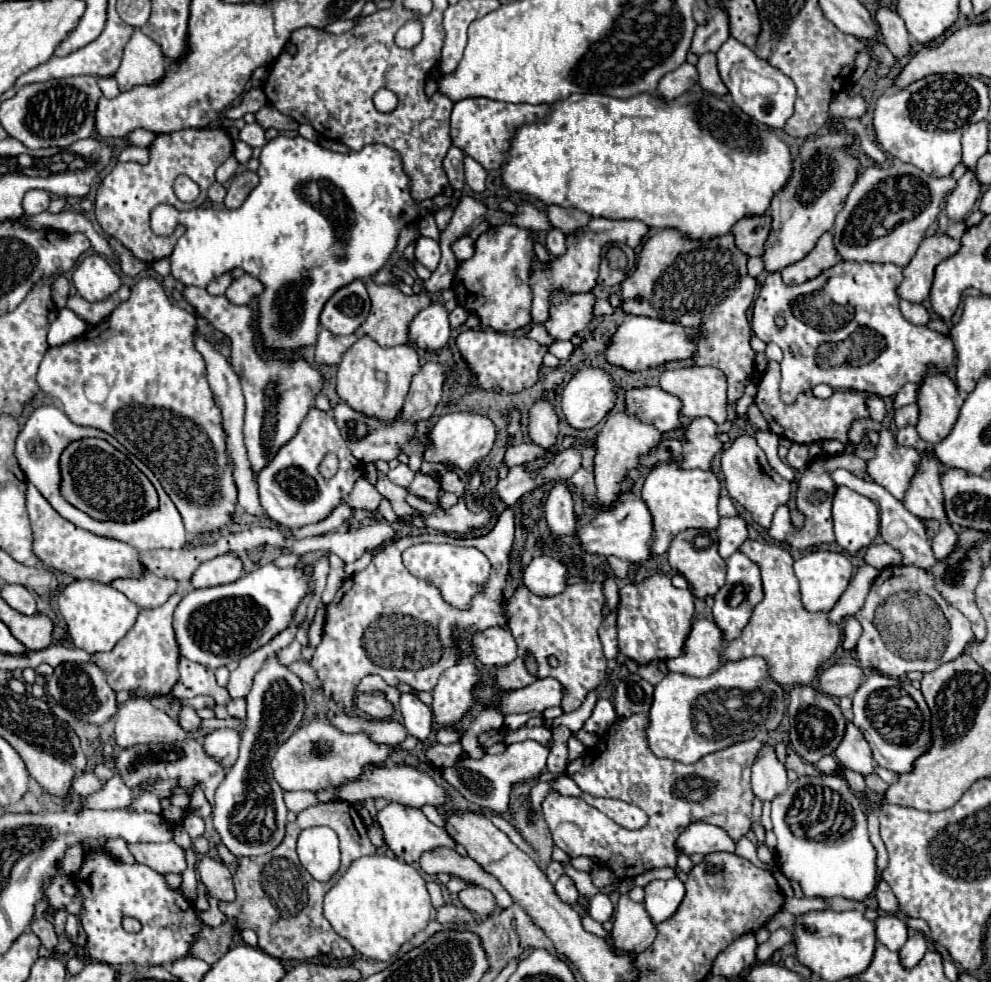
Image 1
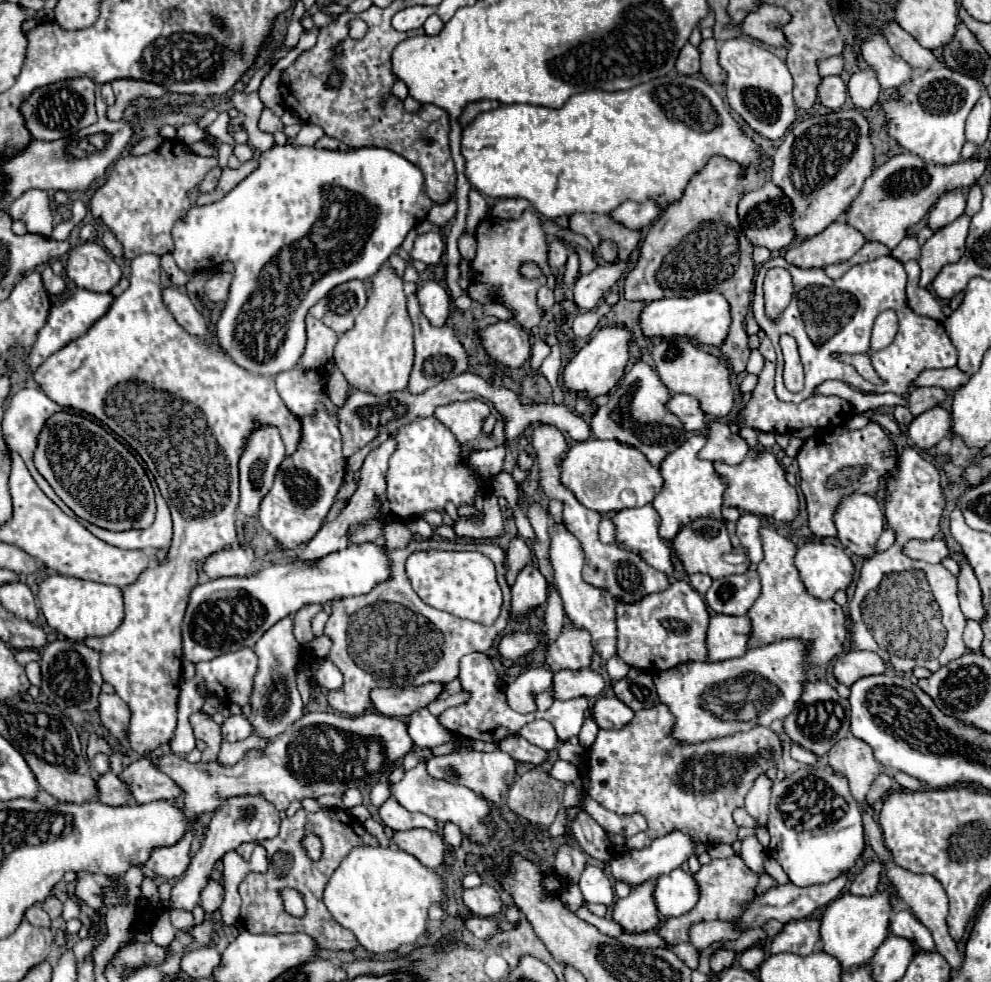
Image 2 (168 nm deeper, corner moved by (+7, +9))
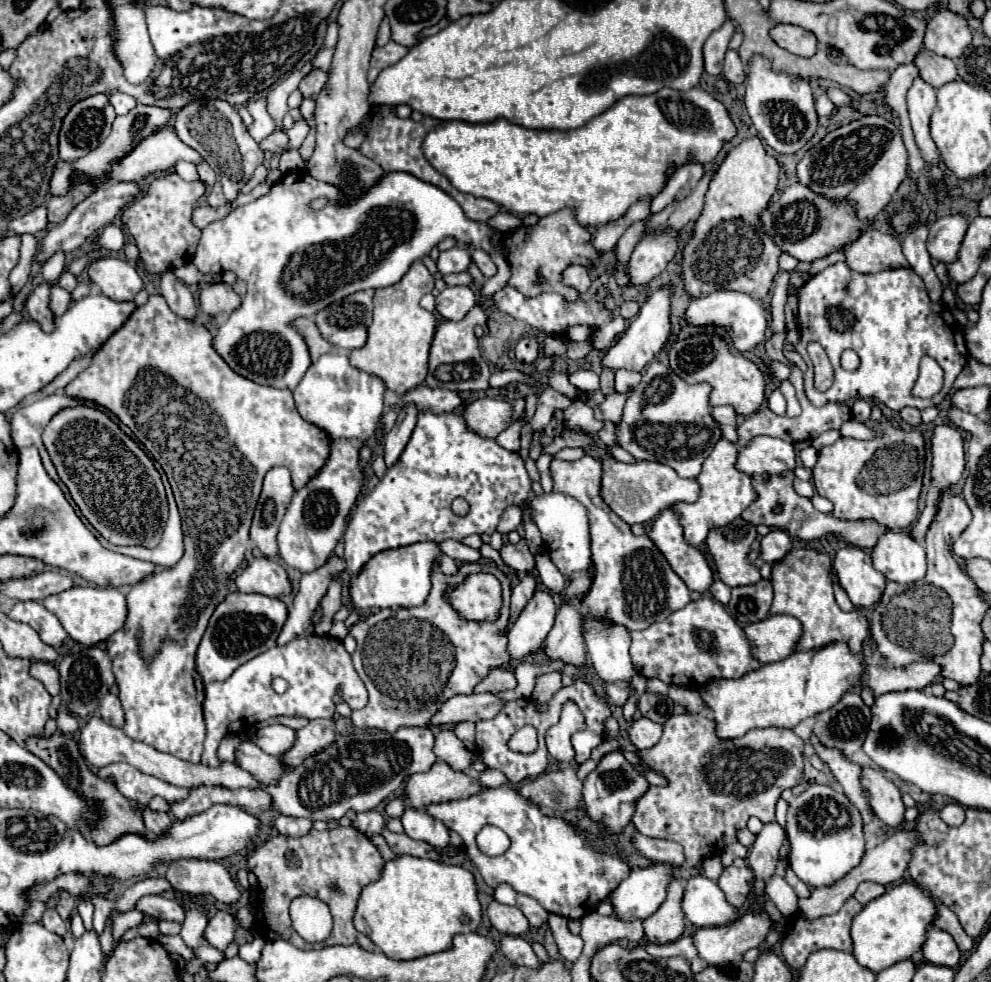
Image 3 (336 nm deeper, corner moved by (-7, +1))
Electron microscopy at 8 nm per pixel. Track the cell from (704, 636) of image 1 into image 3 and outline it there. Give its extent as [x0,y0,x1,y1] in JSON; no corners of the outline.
[744,614,802,664]

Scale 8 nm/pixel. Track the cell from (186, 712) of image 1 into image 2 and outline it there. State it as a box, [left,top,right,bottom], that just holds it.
[190,712,222,762]

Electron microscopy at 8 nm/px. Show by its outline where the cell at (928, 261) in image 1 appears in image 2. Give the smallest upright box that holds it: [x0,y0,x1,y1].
[918,214,970,288]

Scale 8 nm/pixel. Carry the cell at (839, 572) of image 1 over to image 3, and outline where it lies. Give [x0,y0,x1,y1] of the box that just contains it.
[834,546,886,608]

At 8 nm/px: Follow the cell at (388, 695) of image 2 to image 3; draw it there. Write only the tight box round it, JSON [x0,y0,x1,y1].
[430,694,504,726]

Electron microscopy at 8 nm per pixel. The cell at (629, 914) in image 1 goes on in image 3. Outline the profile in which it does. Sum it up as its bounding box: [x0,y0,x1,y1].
[642,878,684,944]

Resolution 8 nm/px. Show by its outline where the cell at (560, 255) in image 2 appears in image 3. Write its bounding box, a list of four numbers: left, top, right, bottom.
[562,264,590,292]

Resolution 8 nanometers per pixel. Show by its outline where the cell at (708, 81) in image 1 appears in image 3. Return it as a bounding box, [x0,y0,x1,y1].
[722,50,746,84]

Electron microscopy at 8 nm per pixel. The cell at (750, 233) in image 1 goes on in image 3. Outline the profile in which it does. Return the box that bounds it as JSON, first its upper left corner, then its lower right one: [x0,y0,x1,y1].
[762,182,868,258]

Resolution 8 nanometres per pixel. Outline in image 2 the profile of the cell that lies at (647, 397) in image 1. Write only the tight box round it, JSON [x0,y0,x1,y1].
[668,394,706,430]

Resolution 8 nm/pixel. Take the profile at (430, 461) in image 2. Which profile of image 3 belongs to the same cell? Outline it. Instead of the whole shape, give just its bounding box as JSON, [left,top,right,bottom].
[340,410,532,584]

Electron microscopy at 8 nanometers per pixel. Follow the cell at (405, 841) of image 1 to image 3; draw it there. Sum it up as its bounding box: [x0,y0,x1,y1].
[402,808,450,850]

